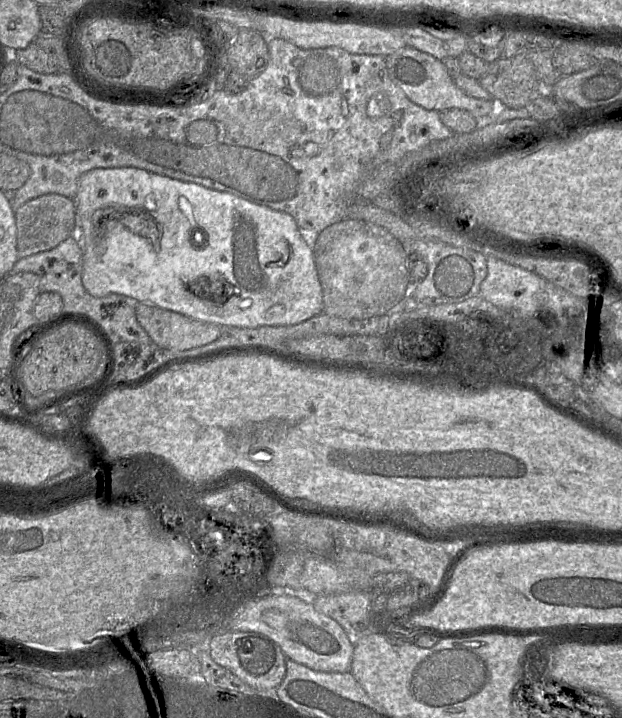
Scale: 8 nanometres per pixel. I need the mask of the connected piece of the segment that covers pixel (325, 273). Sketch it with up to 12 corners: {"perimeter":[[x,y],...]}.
{"perimeter":[[354,219],[316,237],[323,313],[386,314],[408,254]]}

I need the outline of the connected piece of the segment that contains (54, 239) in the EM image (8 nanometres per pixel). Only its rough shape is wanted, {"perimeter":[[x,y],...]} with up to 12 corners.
{"perimeter":[[34,198],[15,212],[18,260],[77,234],[74,199]]}

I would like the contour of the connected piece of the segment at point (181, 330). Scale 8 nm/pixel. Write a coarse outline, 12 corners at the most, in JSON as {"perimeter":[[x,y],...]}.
{"perimeter":[[151,304],[135,313],[153,343],[190,350],[212,343],[221,325]]}

